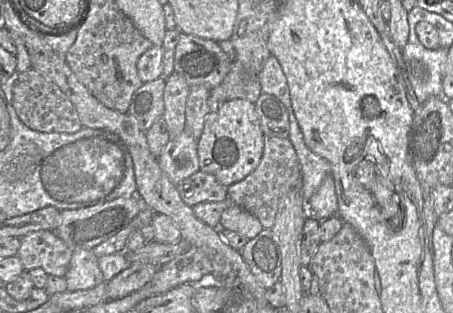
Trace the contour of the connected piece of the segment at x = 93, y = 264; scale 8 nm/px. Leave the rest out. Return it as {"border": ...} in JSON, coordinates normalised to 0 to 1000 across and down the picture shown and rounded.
{"border":[[[188,796],[163,802],[141,891],[152,930],[203,923],[232,901],[216,821]]]}

